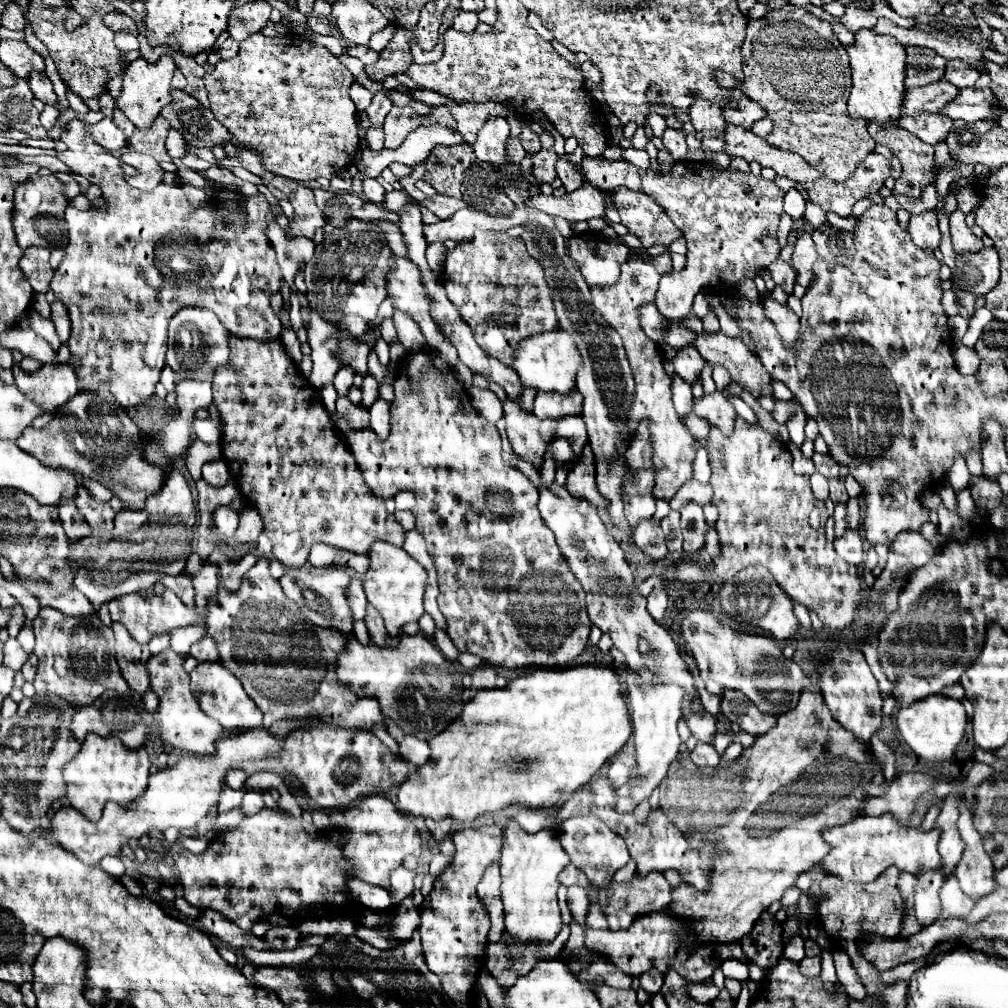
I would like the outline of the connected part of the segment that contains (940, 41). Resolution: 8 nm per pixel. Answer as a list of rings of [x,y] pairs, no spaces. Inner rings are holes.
[[[922,13],[922,15],[916,17],[916,25],[910,27],[910,29],[900,27],[900,25],[892,23],[890,19],[878,19],[878,23],[874,25],[872,31],[880,33],[880,35],[892,35],[904,47],[910,47],[910,45],[914,45],[914,47],[930,47],[936,53],[940,53],[942,57],[946,57],[946,59],[968,59],[970,65],[980,65],[984,61],[982,53],[994,49],[994,43],[990,39],[984,39],[980,29],[970,27],[964,19],[946,17],[942,13],[940,15],[926,15],[926,13]]]

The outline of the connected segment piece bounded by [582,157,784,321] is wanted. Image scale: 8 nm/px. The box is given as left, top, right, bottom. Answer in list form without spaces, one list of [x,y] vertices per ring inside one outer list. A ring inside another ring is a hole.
[[[584,157],[582,169],[588,183],[598,189],[614,191],[614,187],[626,185],[628,189],[652,195],[652,199],[666,209],[672,223],[684,233],[688,241],[686,267],[680,270],[682,275],[675,270],[664,275],[656,293],[658,311],[672,321],[692,311],[692,299],[702,287],[736,287],[744,277],[756,277],[764,271],[780,253],[776,229],[784,213],[784,191],[764,177],[718,169],[716,165],[712,167],[712,163],[692,163],[690,169],[686,162],[678,162],[668,173],[654,169],[644,171],[626,161],[610,161],[604,157]],[[674,277],[684,277],[684,281],[676,281]]]

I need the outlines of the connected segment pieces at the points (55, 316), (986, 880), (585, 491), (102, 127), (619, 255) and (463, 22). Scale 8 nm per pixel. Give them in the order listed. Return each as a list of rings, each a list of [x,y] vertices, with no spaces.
[[[54,301],[52,303],[52,317],[50,317],[56,325],[56,333],[60,337],[62,343],[68,341],[70,337],[70,317],[68,317],[68,311],[66,311],[66,305],[60,303],[60,301]]]
[[[960,805],[958,831],[966,841],[966,849],[964,849],[962,861],[954,869],[954,875],[958,877],[962,891],[970,895],[974,901],[978,901],[996,889],[996,881],[994,881],[992,861],[982,847],[982,837],[974,829],[972,813],[966,805]]]
[[[588,443],[584,445],[582,455],[574,461],[574,467],[568,473],[566,489],[572,495],[578,495],[578,497],[588,499],[596,507],[606,507],[606,499],[598,493],[598,487],[596,487],[594,459],[592,459],[592,451],[590,451],[590,445]]]
[[[104,117],[100,123],[90,125],[90,133],[98,145],[102,145],[104,149],[110,149],[110,151],[116,151],[126,145],[126,137],[124,137],[122,129],[118,129],[110,117]]]
[[[576,235],[568,239],[568,253],[576,261],[586,283],[604,287],[614,285],[620,277],[620,265],[627,261],[630,252],[626,245],[592,243],[592,235],[582,235],[584,245],[576,245]]]
[[[460,11],[456,15],[452,27],[456,31],[462,31],[462,33],[472,33],[476,29],[476,25],[478,25],[478,15],[476,13],[464,13],[464,11]]]

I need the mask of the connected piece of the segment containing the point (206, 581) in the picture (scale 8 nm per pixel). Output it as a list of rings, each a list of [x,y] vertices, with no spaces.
[[[212,567],[209,571],[205,571],[205,575],[196,575],[192,579],[192,584],[195,589],[196,603],[198,607],[204,607],[208,597],[216,594],[218,586],[218,577],[216,567]]]

